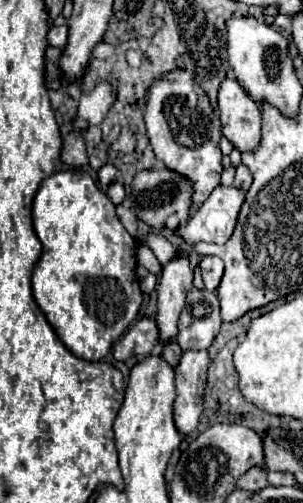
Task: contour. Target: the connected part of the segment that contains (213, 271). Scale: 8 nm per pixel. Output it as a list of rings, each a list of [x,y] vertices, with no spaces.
[[[203,256],[201,262],[199,262],[199,268],[201,268],[201,276],[203,276],[203,282],[205,282],[205,288],[209,292],[213,292],[219,286],[221,276],[223,276],[223,262],[221,262],[221,258],[217,258],[217,256]]]

